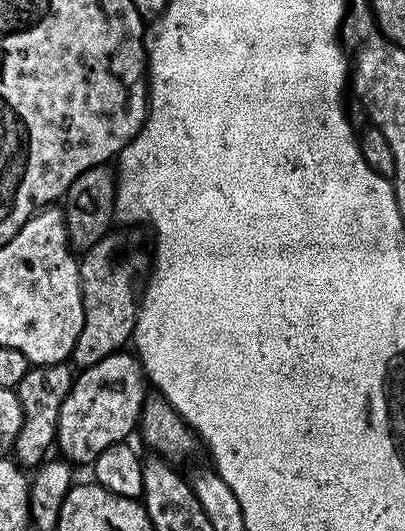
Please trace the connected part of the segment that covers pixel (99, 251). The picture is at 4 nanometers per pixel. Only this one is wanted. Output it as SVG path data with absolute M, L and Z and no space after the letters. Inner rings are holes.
M119 230L123 231L108 231L101 241L97 241L97 245L82 252L79 259L85 325L81 325L81 337L77 337L77 345L71 354L74 366L79 369L97 365L97 361L105 361L105 357L124 350L135 333L140 300L137 287L135 291L135 275L146 276L153 259L148 248L147 251L143 248L143 235L139 232L142 230Z

